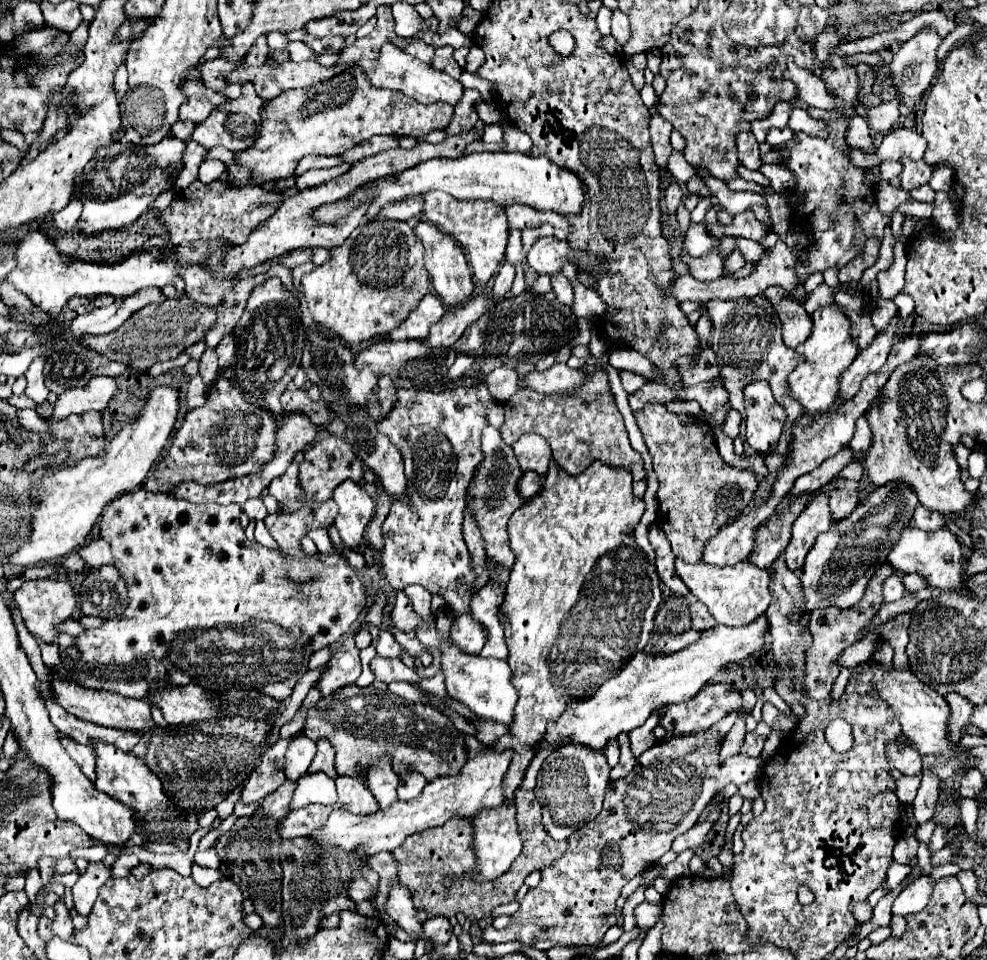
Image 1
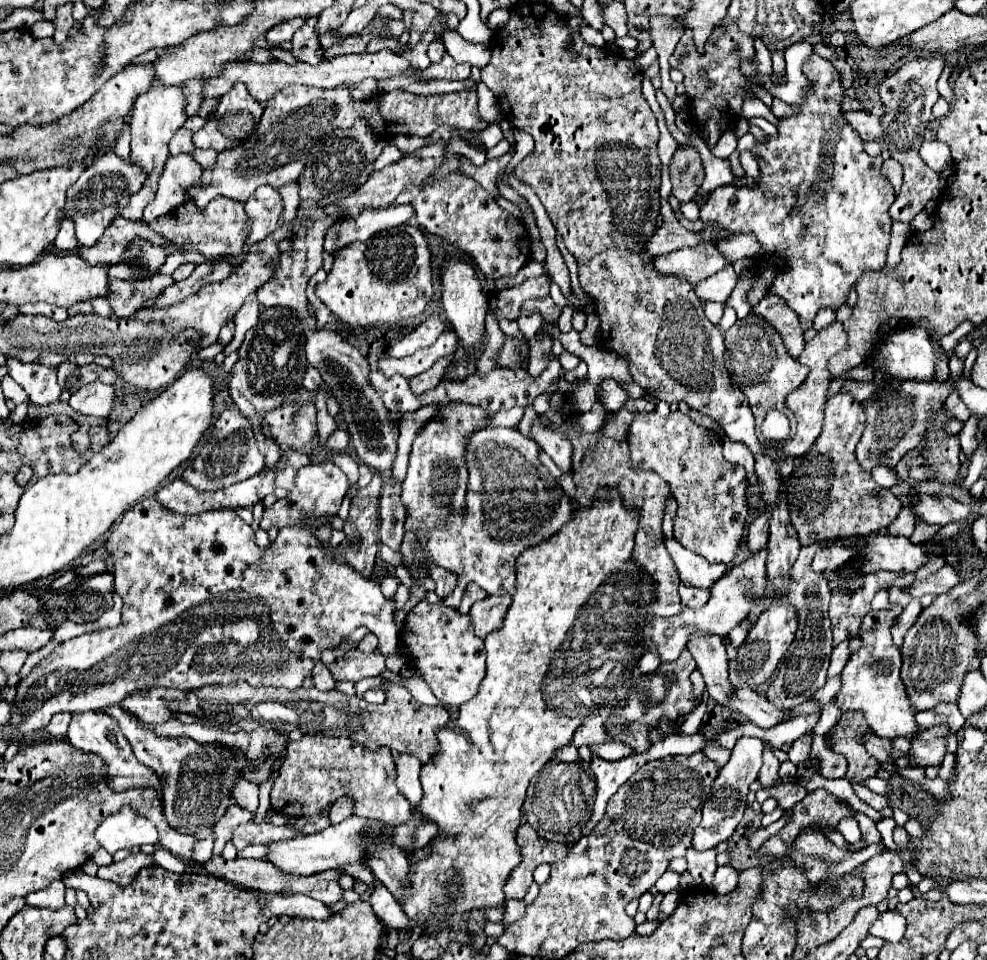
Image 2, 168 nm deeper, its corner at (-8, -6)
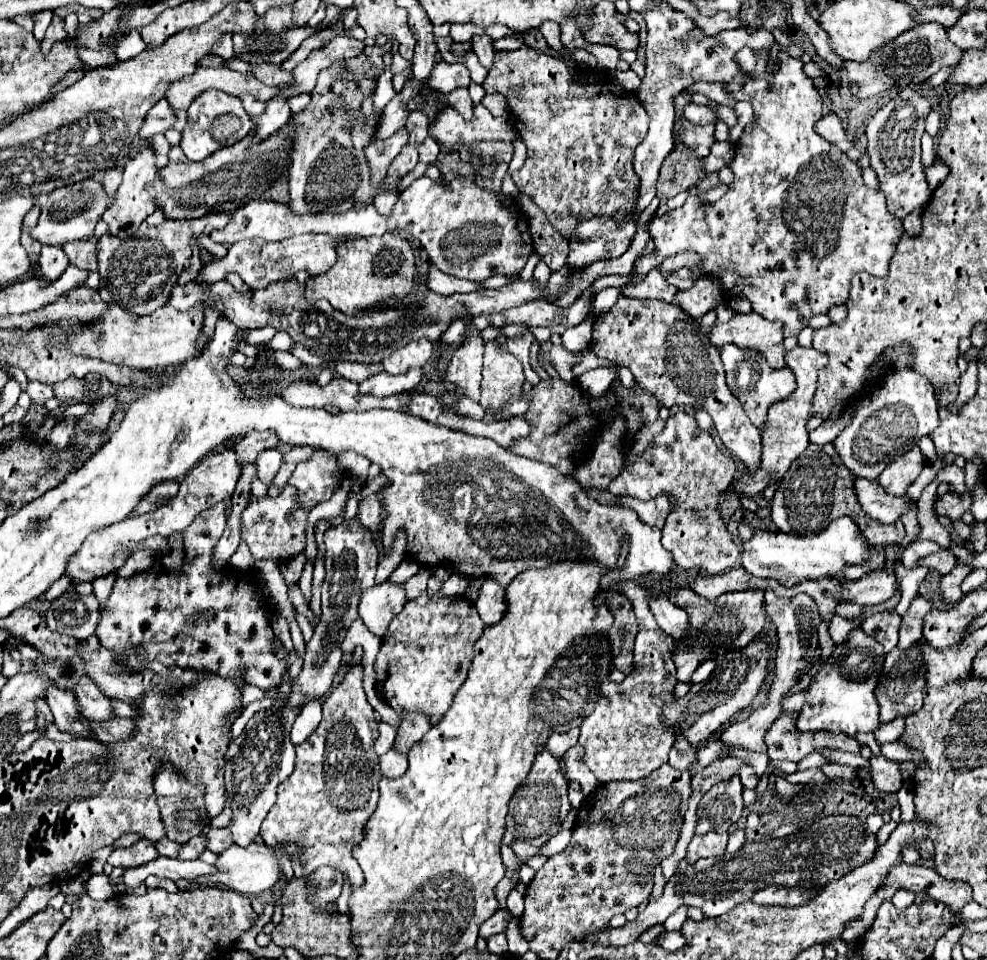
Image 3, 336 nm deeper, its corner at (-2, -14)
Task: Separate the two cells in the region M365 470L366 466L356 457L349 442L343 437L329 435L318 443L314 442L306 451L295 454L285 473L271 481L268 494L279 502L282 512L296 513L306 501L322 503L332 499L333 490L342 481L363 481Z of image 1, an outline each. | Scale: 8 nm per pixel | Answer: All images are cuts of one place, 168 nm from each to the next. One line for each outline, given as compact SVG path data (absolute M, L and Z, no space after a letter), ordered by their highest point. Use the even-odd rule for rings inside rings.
M329 435L318 443L314 442L304 451L303 462L299 464L299 481L305 492L306 501L322 503L332 499L333 490L342 481L363 481L365 470L366 466L363 465L360 458L356 457L349 442L346 442L343 437Z
M304 452L295 454L285 473L273 479L269 485L268 494L279 502L282 512L296 513L306 502L305 492L299 481L299 464L303 462L303 458Z

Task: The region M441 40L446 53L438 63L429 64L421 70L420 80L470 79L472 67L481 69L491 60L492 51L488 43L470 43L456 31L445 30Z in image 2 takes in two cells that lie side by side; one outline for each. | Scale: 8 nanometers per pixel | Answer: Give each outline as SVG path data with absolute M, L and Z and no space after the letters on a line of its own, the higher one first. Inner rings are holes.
M445 30L441 40L446 52L459 63L469 63L472 67L481 69L491 60L492 51L488 43L470 43L456 31Z
M446 52L440 62L431 62L425 70L421 70L420 80L464 81L470 79L471 68L469 63L459 63Z

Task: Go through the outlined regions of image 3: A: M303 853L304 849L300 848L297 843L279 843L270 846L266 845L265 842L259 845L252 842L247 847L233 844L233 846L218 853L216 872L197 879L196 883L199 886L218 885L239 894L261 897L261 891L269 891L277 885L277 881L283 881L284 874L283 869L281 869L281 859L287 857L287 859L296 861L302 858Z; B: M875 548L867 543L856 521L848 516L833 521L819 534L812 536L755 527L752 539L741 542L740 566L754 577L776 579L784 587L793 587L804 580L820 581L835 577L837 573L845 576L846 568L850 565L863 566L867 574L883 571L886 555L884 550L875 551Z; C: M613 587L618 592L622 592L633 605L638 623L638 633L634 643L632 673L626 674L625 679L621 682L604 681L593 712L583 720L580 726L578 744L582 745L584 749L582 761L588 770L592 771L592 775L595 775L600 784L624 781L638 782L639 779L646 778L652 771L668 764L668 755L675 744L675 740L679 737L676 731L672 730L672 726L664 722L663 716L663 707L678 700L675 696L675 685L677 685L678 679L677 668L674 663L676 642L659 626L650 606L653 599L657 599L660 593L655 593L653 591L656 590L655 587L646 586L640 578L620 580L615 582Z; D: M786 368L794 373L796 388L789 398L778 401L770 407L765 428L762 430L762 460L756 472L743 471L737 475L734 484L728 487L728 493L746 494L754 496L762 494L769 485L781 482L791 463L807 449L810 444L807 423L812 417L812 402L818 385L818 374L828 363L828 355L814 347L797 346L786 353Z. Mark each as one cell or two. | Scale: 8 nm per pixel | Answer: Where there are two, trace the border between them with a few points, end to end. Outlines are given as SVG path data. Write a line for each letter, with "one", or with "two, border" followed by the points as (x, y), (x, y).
A: one
B: one
C: one
D: one

